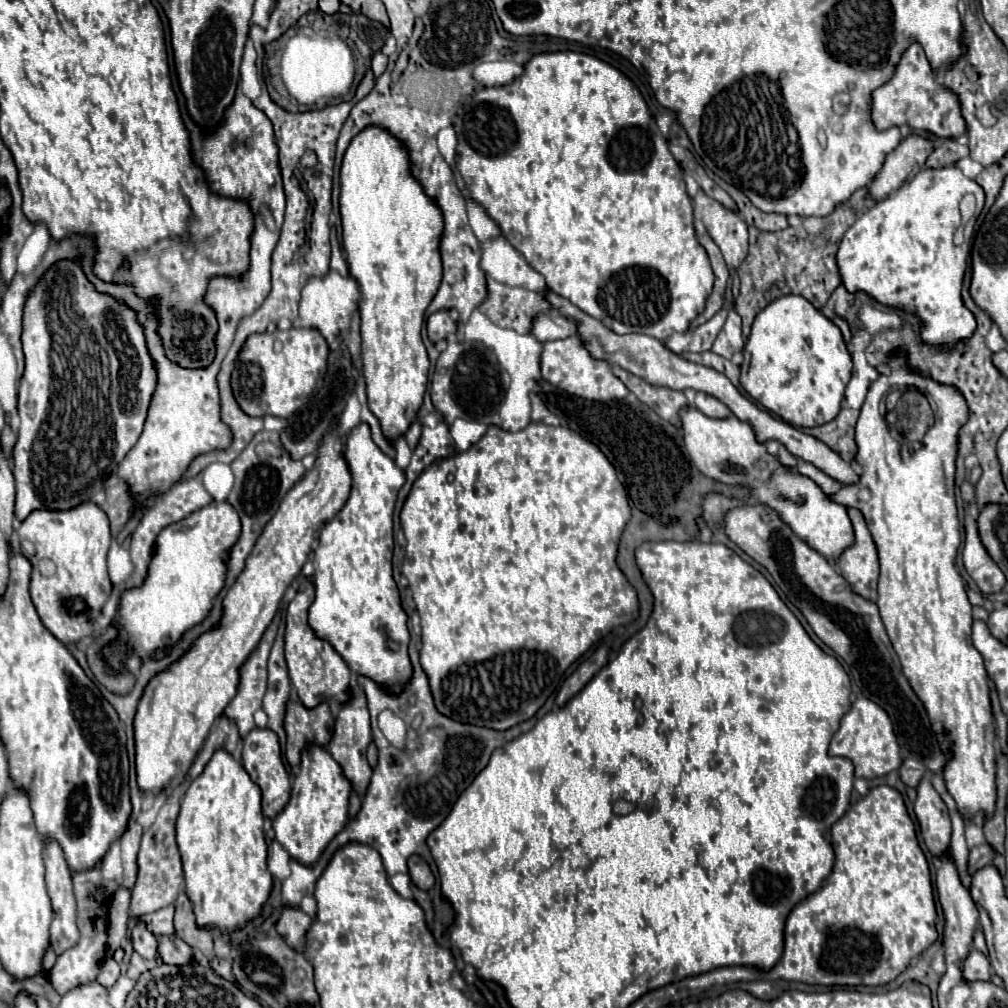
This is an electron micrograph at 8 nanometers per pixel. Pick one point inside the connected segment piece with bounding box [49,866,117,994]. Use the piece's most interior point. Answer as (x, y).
(80, 965)

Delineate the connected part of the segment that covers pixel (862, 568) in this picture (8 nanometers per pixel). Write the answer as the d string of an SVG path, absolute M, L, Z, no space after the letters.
M849 508L849 518L855 530L855 544L847 548L839 560L841 576L851 584L851 588L859 596L875 602L877 600L877 576L879 576L877 548L867 530L867 524L863 522L863 514L859 514L859 510L855 508Z

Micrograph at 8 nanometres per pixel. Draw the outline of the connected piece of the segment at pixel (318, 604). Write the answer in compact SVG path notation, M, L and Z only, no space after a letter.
M361 424L357 426L349 438L347 438L347 462L349 462L349 470L351 470L351 476L353 476L353 488L351 488L351 496L347 500L347 504L343 506L343 510L331 520L327 522L321 532L319 532L319 546L315 550L315 560L313 560L313 566L315 566L315 602L311 604L311 610L309 610L309 626L311 630L315 632L317 638L329 642L335 652L345 660L345 664L349 666L349 670L353 670L355 674L361 674L365 678L371 678L373 682L377 682L385 692L389 692L391 696L399 696L407 682L411 680L413 676L413 666L411 666L411 660L409 660L409 652L407 652L407 644L409 644L409 630L407 630L407 612L403 610L401 606L401 596L399 596L399 590L397 590L397 584L393 580L393 568L391 568L391 558L393 558L393 510L395 510L395 500L397 500L397 494L405 482L405 474L395 466L395 462L391 458L387 458L377 446L375 442L371 442L371 432L369 432L369 426L367 424Z

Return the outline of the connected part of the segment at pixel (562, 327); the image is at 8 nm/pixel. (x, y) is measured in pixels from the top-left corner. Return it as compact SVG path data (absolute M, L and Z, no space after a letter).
M555 310L539 314L533 322L533 336L537 336L541 342L559 340L559 338L575 336L575 334L577 334L577 324L571 322L569 318L561 316Z

